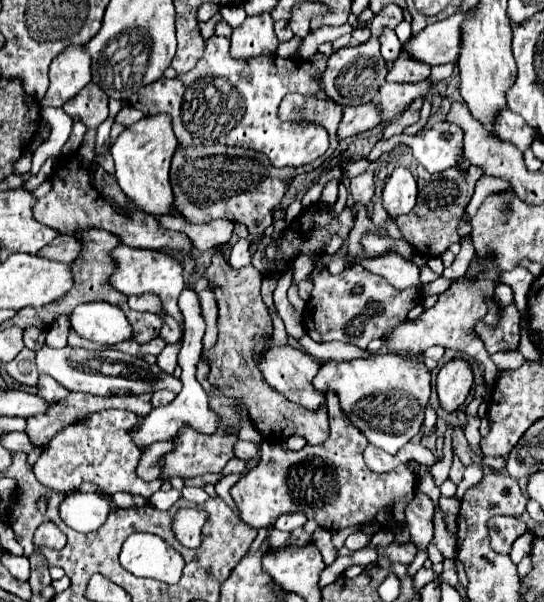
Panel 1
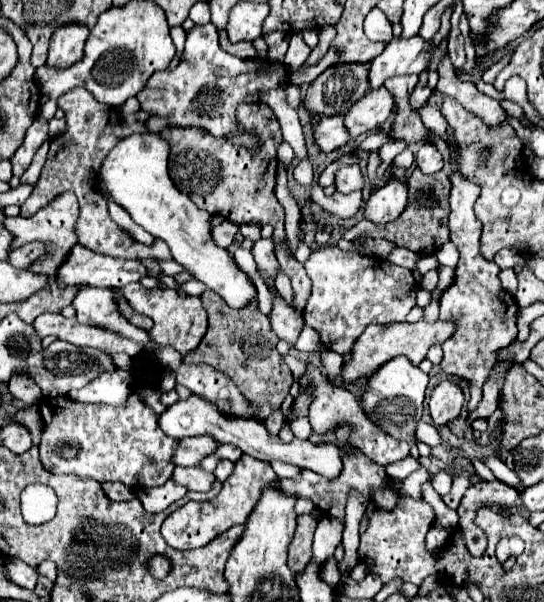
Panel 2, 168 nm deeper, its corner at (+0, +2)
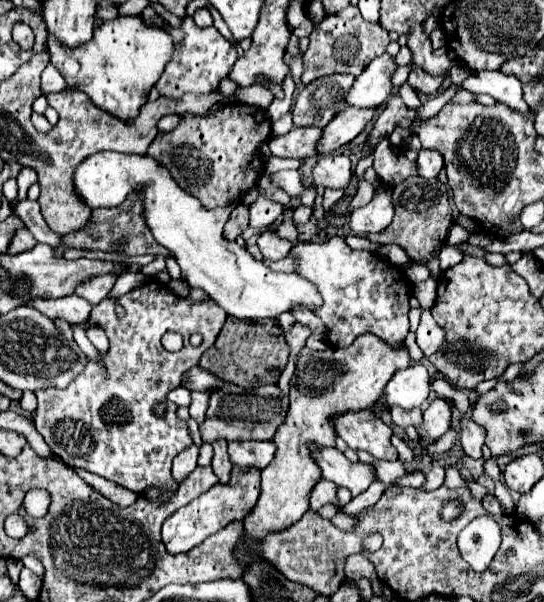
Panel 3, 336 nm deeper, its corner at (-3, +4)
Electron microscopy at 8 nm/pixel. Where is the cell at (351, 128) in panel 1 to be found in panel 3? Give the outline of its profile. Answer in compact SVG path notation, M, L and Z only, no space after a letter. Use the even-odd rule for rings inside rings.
M291 128L285 136L271 138L269 148L273 156L279 158L299 158L305 160L307 156L317 154L317 136L321 134L319 128Z

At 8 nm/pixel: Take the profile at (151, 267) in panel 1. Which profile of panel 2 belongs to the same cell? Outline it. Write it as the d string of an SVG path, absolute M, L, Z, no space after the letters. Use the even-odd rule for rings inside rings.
M80 244L70 250L70 258L58 270L60 286L100 286L122 288L148 276L148 268L138 260L96 254Z

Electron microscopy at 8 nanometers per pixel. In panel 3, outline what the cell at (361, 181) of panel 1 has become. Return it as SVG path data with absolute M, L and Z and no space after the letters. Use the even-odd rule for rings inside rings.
M325 154L317 160L313 168L313 180L315 184L321 184L325 188L347 188L353 176L351 160L345 154Z

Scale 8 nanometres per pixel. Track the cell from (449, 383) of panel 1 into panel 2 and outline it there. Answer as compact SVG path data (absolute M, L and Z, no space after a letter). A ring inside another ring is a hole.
M444 380L432 390L428 406L430 406L430 416L434 424L446 424L462 412L464 394L456 382Z

